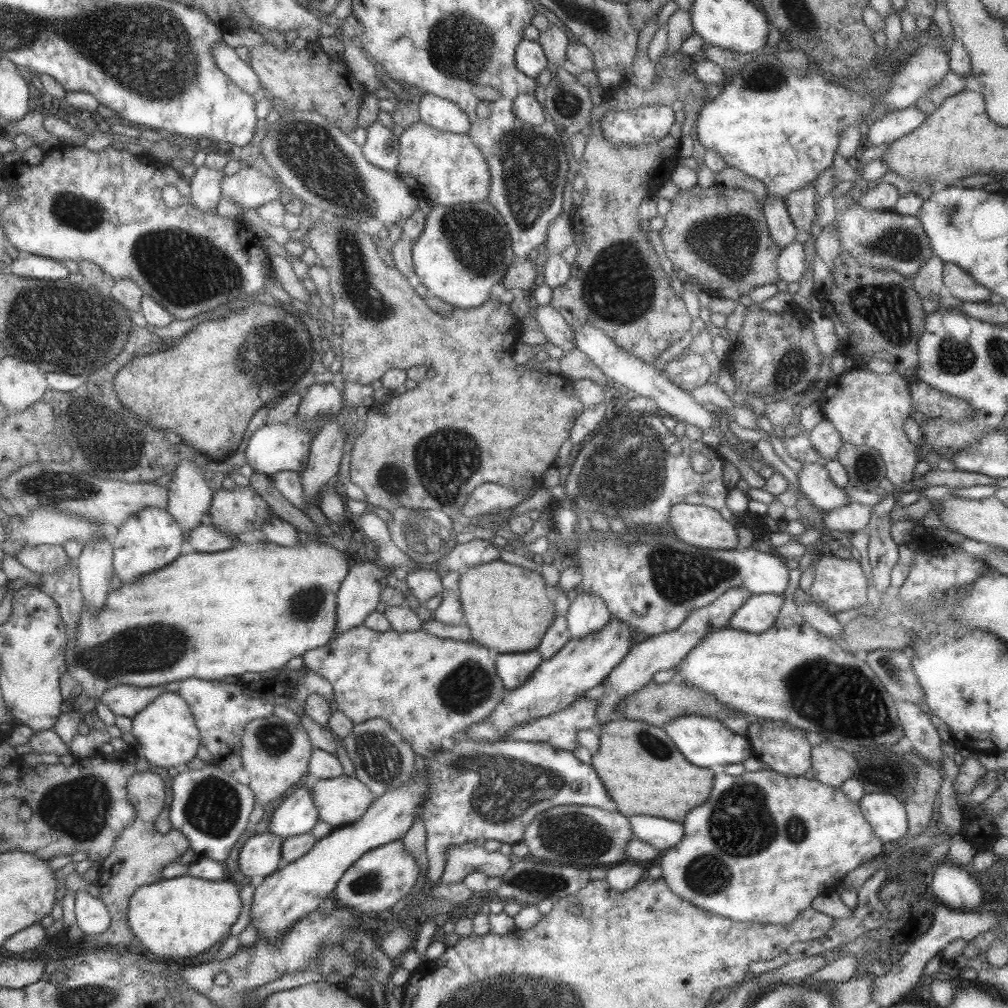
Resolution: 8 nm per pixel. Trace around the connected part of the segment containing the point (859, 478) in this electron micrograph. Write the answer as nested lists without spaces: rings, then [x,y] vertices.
[[[843,442],[839,447],[836,459],[845,468],[848,483],[859,490],[873,491],[884,478],[884,462],[878,450],[870,446],[855,446]]]

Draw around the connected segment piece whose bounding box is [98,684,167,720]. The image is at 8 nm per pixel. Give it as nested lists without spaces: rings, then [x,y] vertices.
[[[118,684],[104,690],[98,700],[105,704],[114,716],[123,716],[132,720],[156,696],[163,693],[167,693],[165,686],[141,688],[129,684]]]

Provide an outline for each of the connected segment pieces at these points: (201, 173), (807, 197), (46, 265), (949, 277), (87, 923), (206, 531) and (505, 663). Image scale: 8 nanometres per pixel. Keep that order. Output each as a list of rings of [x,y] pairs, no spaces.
[[[205,165],[197,167],[188,184],[190,191],[186,202],[199,212],[214,210],[221,199],[219,183],[223,175],[222,170],[211,170]]]
[[[815,180],[782,198],[793,226],[805,233],[810,232],[811,222],[815,220],[814,185]]]
[[[19,252],[9,266],[9,273],[21,278],[41,280],[67,279],[70,274],[63,262]]]
[[[951,262],[943,266],[942,284],[949,289],[951,297],[958,298],[959,301],[988,301],[991,295],[989,289],[977,284],[971,276]]]
[[[84,890],[75,892],[74,914],[77,926],[87,937],[100,933],[110,923],[109,913],[103,902]]]
[[[201,524],[193,530],[189,531],[189,534],[185,534],[184,541],[191,546],[193,552],[217,552],[221,550],[227,550],[239,542],[233,535],[225,535],[215,531],[215,527],[211,524],[205,526]]]
[[[535,648],[525,652],[498,653],[494,663],[502,685],[512,690],[521,686],[541,661],[541,653]]]

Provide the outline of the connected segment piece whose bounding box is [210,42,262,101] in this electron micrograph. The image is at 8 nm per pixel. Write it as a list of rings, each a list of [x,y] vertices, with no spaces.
[[[217,42],[215,46],[211,46],[210,55],[215,66],[241,90],[250,94],[256,101],[262,98],[262,90],[257,75],[247,62],[237,56],[233,48],[224,42]]]

